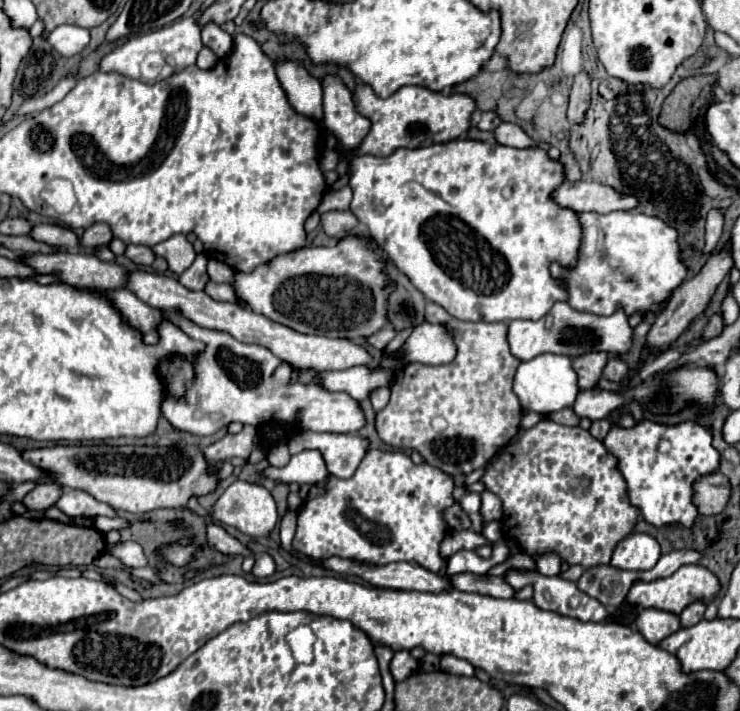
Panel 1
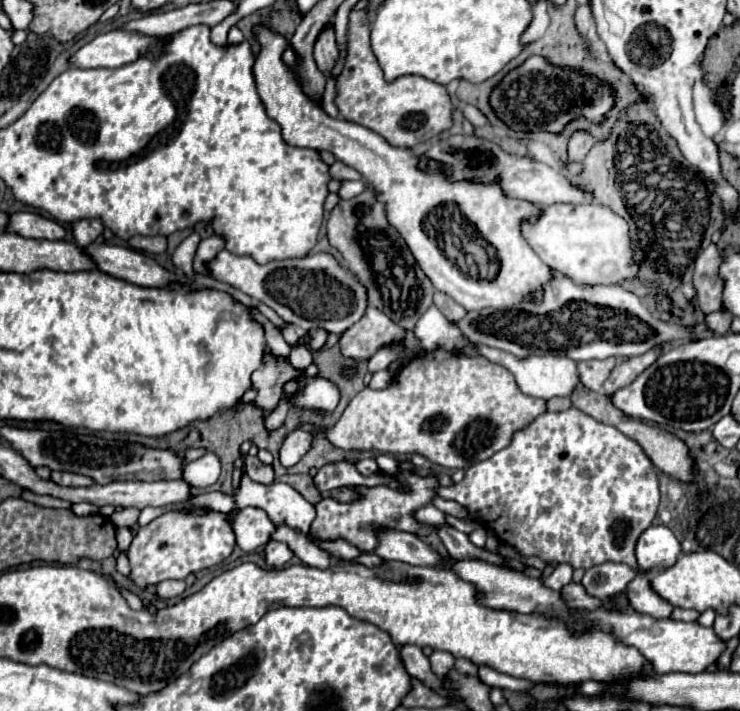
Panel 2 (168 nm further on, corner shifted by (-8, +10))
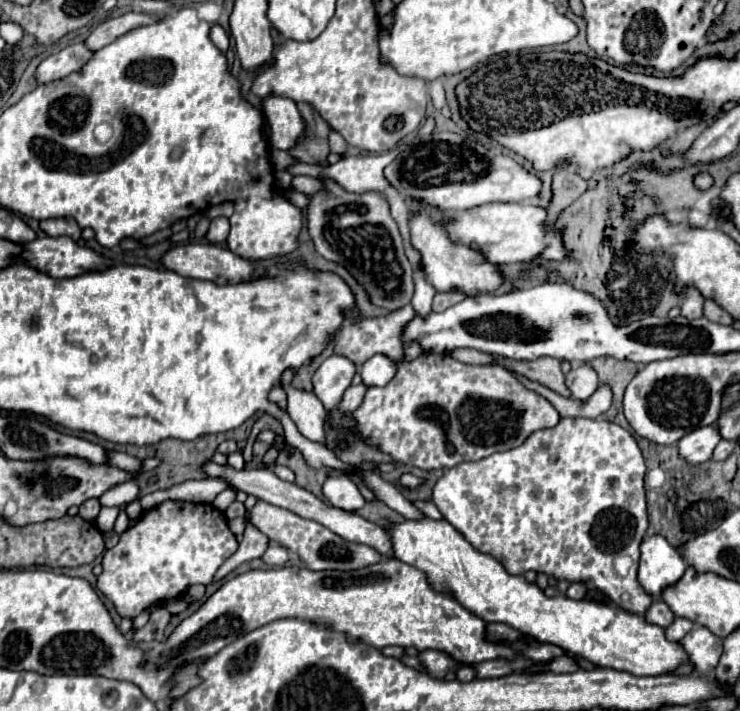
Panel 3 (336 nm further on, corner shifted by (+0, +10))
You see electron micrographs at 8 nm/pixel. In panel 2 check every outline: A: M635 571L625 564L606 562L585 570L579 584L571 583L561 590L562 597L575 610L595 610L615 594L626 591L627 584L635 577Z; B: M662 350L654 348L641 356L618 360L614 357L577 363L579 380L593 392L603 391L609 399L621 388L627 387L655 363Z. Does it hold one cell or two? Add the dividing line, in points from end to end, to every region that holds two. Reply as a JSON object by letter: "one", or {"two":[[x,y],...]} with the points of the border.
{"A":{"two":[[580,582],[589,594],[594,595],[602,602]]},"B":{"two":[[619,360],[602,384],[602,390]]}}

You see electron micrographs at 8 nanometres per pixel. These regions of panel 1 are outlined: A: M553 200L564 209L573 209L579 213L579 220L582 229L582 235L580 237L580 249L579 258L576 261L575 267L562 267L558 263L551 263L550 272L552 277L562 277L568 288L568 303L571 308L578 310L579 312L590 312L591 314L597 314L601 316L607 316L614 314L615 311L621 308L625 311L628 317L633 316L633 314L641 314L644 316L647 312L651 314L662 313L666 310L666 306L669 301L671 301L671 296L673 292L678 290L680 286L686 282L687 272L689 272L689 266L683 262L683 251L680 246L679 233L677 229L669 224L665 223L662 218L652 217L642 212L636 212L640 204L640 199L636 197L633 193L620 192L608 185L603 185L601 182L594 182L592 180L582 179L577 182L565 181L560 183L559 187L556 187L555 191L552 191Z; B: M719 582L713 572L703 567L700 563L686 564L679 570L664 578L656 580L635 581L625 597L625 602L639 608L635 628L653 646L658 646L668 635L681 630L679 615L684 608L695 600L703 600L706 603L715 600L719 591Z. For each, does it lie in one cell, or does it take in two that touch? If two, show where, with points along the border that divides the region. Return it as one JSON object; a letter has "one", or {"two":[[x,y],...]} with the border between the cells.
{"A":{"two":[[635,210],[615,210],[608,213],[583,211],[579,213]]},"B":{"two":[[639,609],[654,607],[666,609],[677,615]]}}

